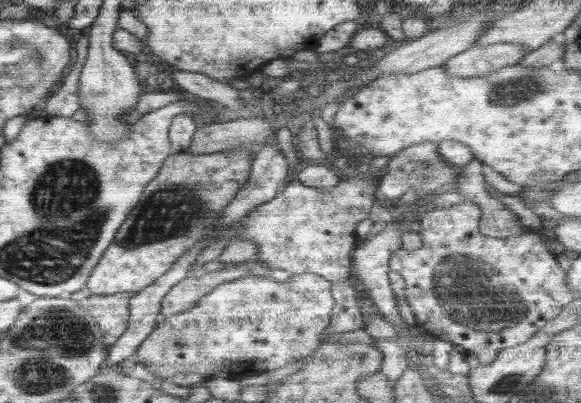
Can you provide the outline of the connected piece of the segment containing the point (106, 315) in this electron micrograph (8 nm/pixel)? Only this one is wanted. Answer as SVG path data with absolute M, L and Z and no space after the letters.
M135 293L91 295L81 306L97 321L107 347L112 346L129 325L129 300Z

